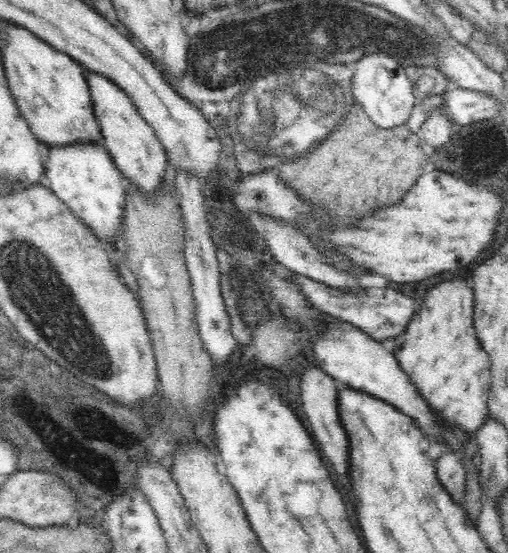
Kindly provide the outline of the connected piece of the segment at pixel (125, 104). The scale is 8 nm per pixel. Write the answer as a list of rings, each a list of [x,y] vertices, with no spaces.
[[[89,73],[86,84],[89,85],[90,100],[93,101],[94,115],[104,146],[111,153],[112,160],[121,173],[124,173],[127,182],[132,180],[141,190],[150,192],[165,177],[167,165],[167,156],[156,131],[141,117],[132,99],[112,79],[101,73]]]

